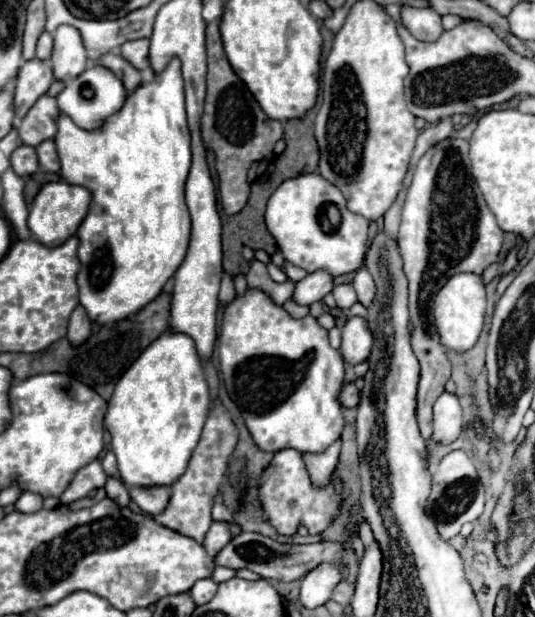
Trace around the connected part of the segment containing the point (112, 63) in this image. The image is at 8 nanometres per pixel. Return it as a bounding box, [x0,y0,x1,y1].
[95,54,143,92]

